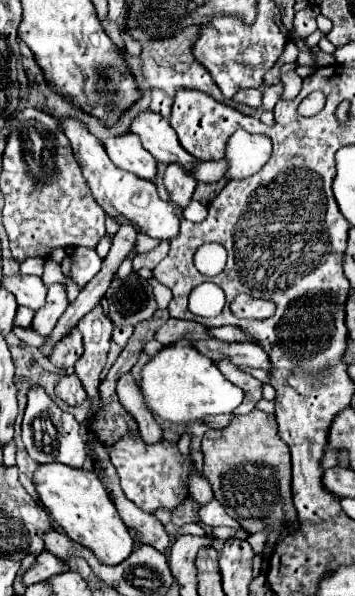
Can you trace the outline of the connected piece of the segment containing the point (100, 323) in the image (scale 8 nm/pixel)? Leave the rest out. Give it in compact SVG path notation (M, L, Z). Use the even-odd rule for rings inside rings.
M99 304L93 308L89 314L85 314L79 324L79 332L83 334L83 346L85 352L75 364L75 374L81 378L85 384L85 390L91 398L91 410L89 414L99 410L99 374L105 366L107 352L109 352L109 342L111 342L111 332L115 324L105 316L103 306Z

